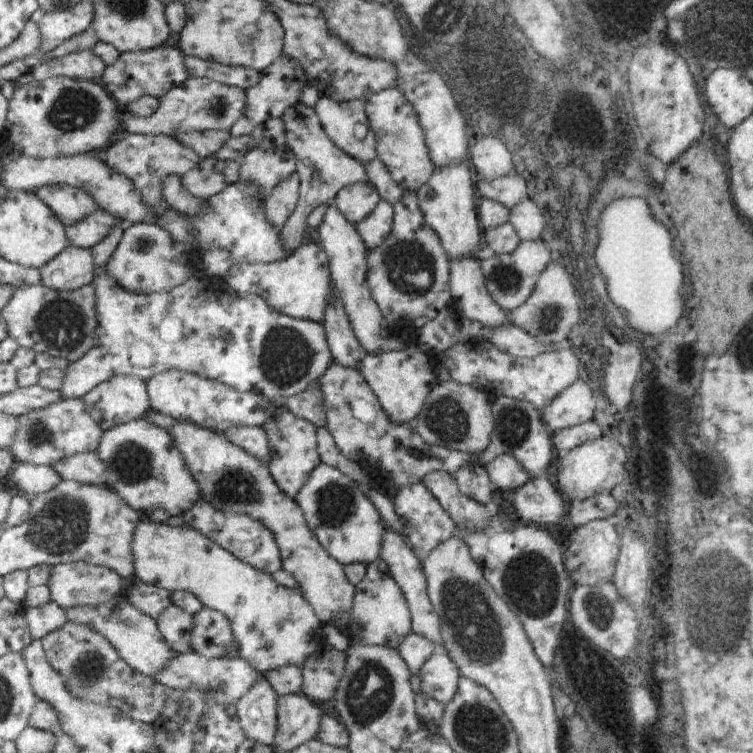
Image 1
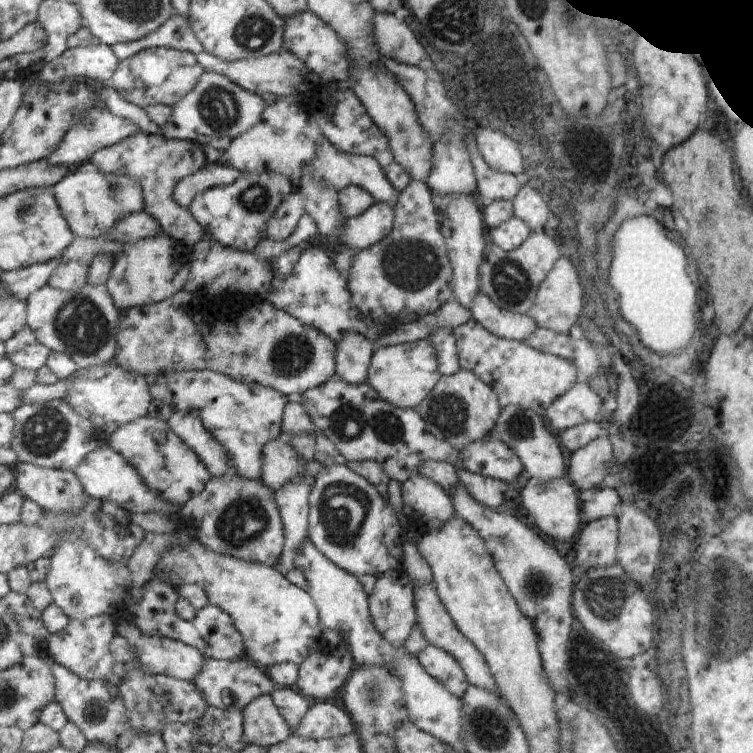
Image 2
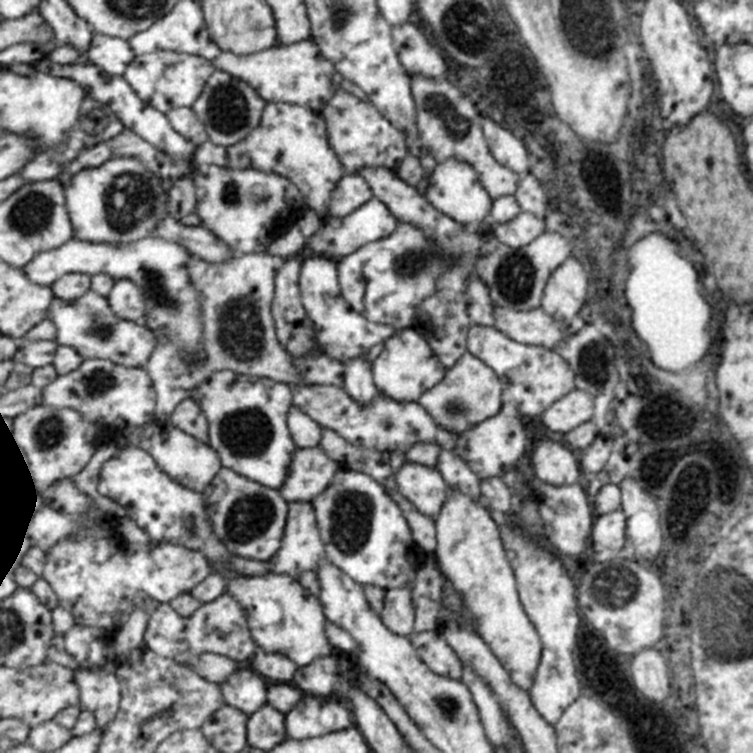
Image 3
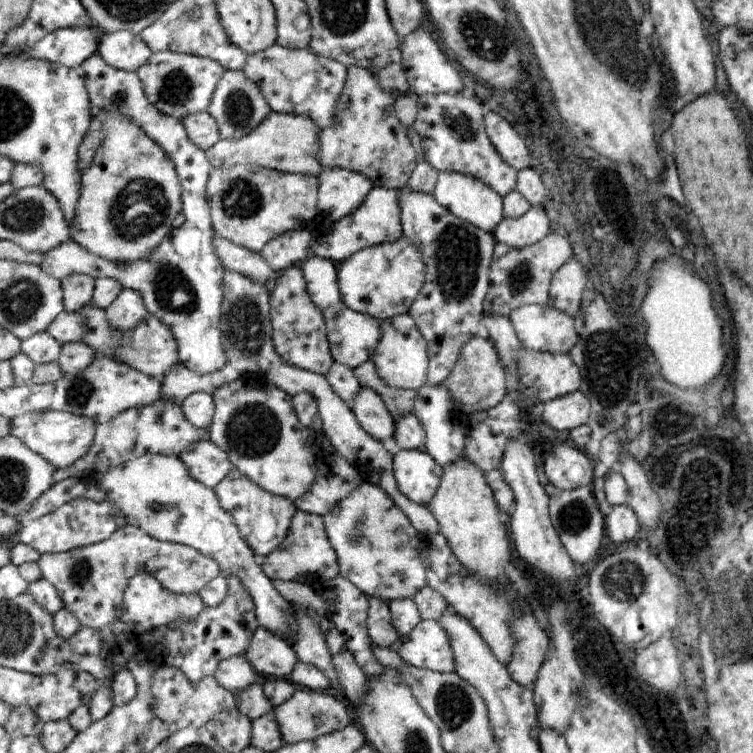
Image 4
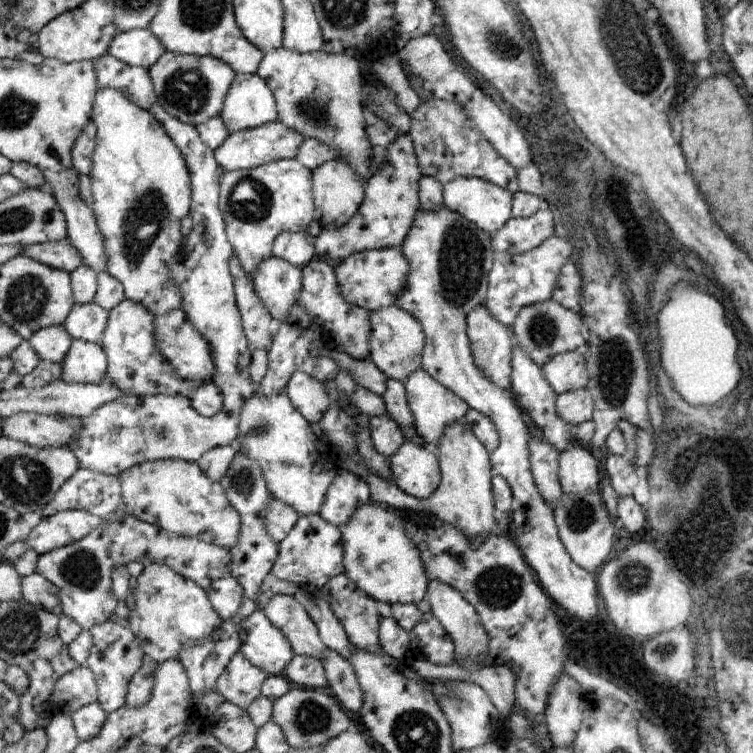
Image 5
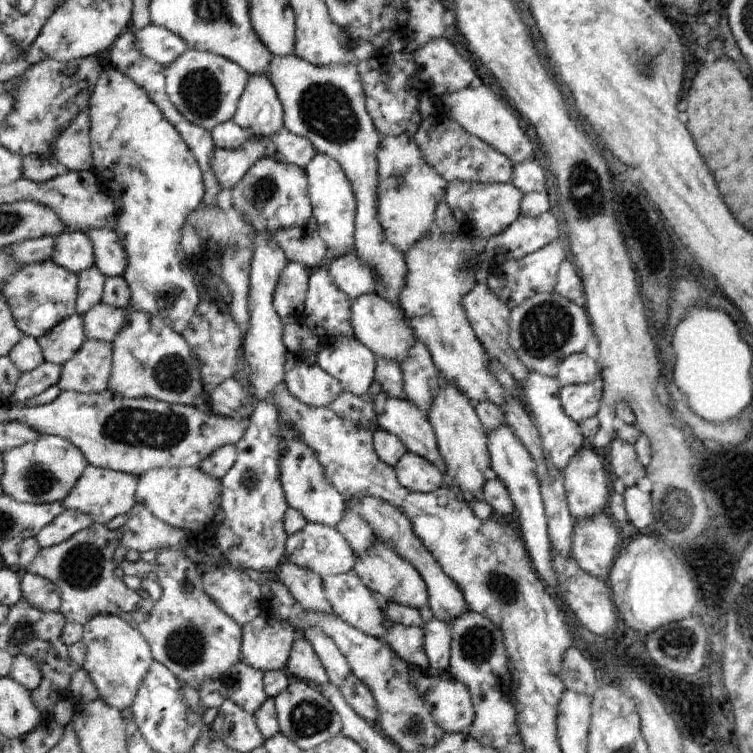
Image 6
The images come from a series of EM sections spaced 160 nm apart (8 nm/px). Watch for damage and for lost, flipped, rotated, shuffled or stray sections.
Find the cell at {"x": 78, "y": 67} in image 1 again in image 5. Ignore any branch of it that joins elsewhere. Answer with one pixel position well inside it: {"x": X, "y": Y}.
{"x": 141, "y": 48}

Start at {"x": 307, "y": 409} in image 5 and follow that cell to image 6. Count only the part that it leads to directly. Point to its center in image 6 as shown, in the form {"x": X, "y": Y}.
{"x": 307, "y": 381}

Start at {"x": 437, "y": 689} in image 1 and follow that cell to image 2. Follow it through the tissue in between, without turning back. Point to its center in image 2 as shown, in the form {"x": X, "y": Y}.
{"x": 442, "y": 666}

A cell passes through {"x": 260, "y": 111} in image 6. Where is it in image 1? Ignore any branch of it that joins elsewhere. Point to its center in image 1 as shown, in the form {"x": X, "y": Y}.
{"x": 200, "y": 105}

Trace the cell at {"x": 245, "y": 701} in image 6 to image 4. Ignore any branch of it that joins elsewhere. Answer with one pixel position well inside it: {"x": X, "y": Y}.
{"x": 236, "y": 672}

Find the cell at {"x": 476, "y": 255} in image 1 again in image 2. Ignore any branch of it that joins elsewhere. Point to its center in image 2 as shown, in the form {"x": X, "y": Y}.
{"x": 512, "y": 326}

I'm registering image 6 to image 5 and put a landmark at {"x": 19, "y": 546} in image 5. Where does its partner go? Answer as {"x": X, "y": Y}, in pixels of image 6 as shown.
{"x": 19, "y": 546}

